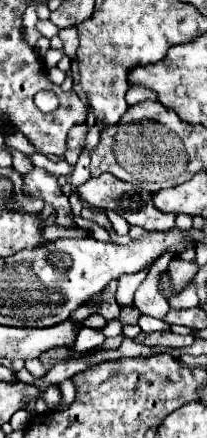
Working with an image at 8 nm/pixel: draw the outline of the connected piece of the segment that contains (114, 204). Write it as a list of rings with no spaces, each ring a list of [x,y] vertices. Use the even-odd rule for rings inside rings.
[[[102,174],[98,178],[90,178],[88,182],[78,186],[78,194],[92,208],[120,212],[120,216],[130,226],[140,226],[144,230],[170,230],[174,226],[174,218],[176,218],[174,214],[162,214],[160,210],[154,210],[154,206],[150,202],[150,190],[144,190],[144,188],[138,188],[138,186],[130,186],[128,182],[122,182],[122,180],[114,178],[112,174]]]

